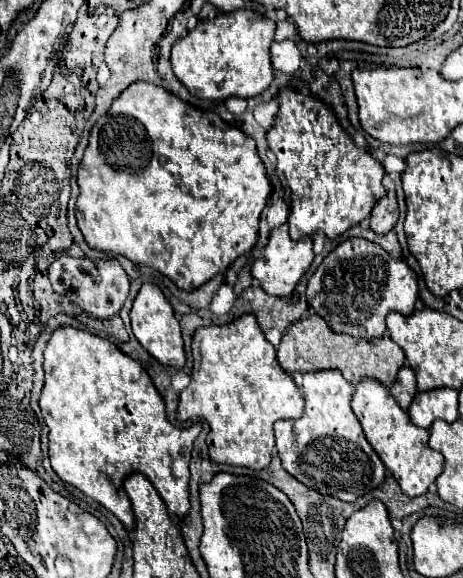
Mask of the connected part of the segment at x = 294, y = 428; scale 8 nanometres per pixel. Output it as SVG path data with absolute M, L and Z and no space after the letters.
M340 370L306 372L302 384L306 410L302 418L278 420L274 424L276 448L284 470L308 488L344 502L356 502L360 496L376 490L386 474L382 460L368 444L362 426L350 408L352 392L352 384Z

